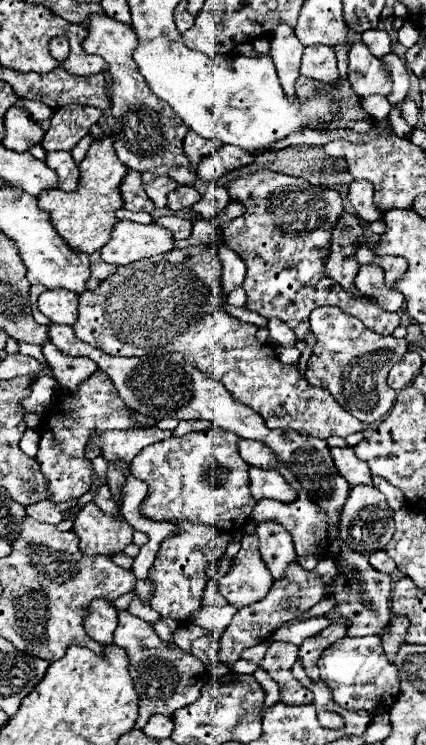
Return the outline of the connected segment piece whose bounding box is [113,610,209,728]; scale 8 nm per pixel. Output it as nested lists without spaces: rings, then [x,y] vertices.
[[[119,610],[117,614],[119,626],[115,630],[113,642],[127,650],[131,660],[131,676],[135,680],[135,690],[139,692],[139,718],[135,728],[143,728],[147,718],[153,714],[171,716],[177,708],[195,702],[199,698],[201,686],[209,680],[205,664],[193,654],[185,654],[177,646],[165,646],[155,634],[153,626],[133,616],[129,610]]]

